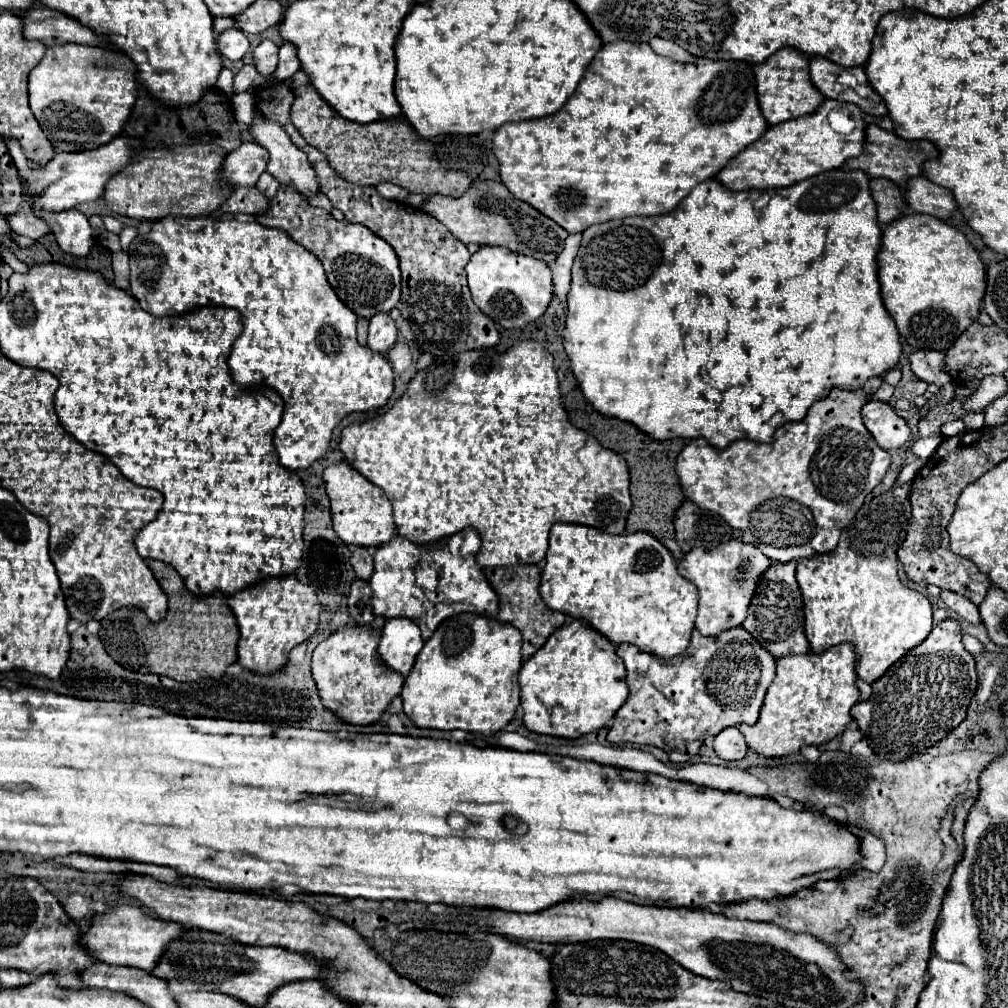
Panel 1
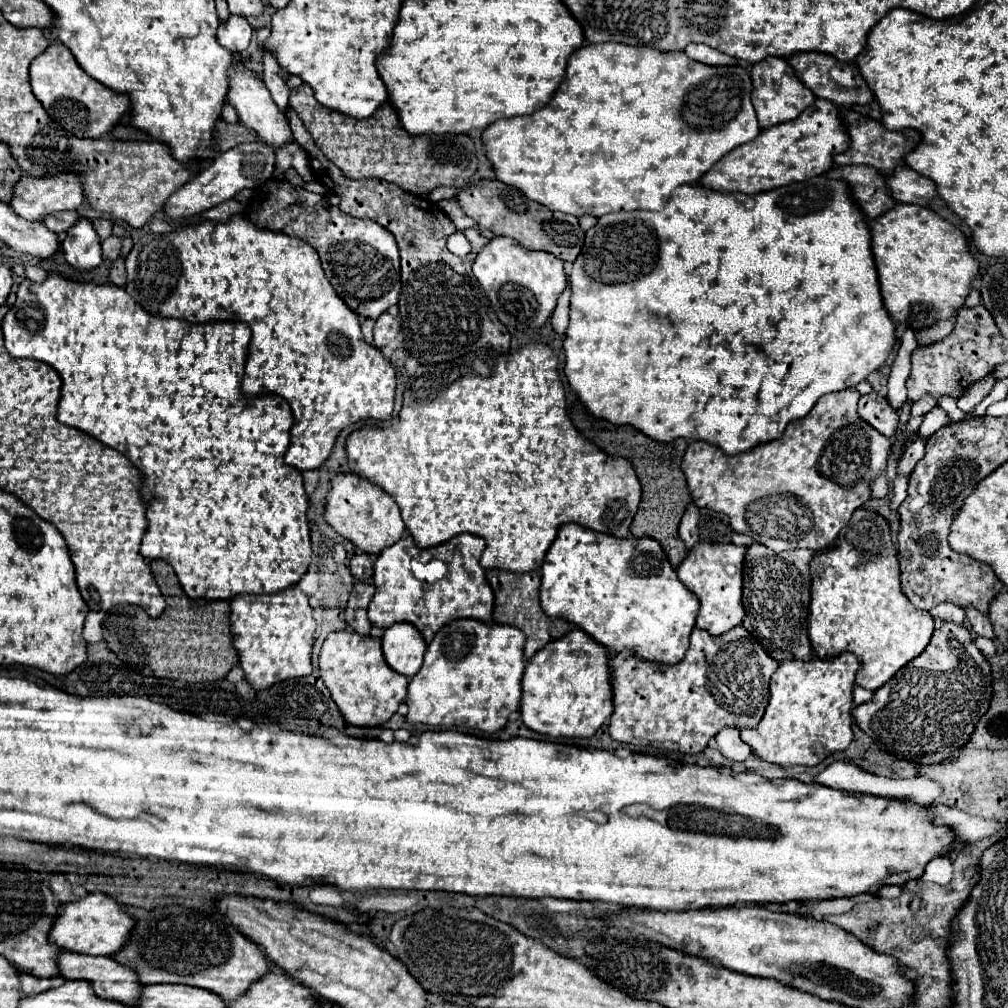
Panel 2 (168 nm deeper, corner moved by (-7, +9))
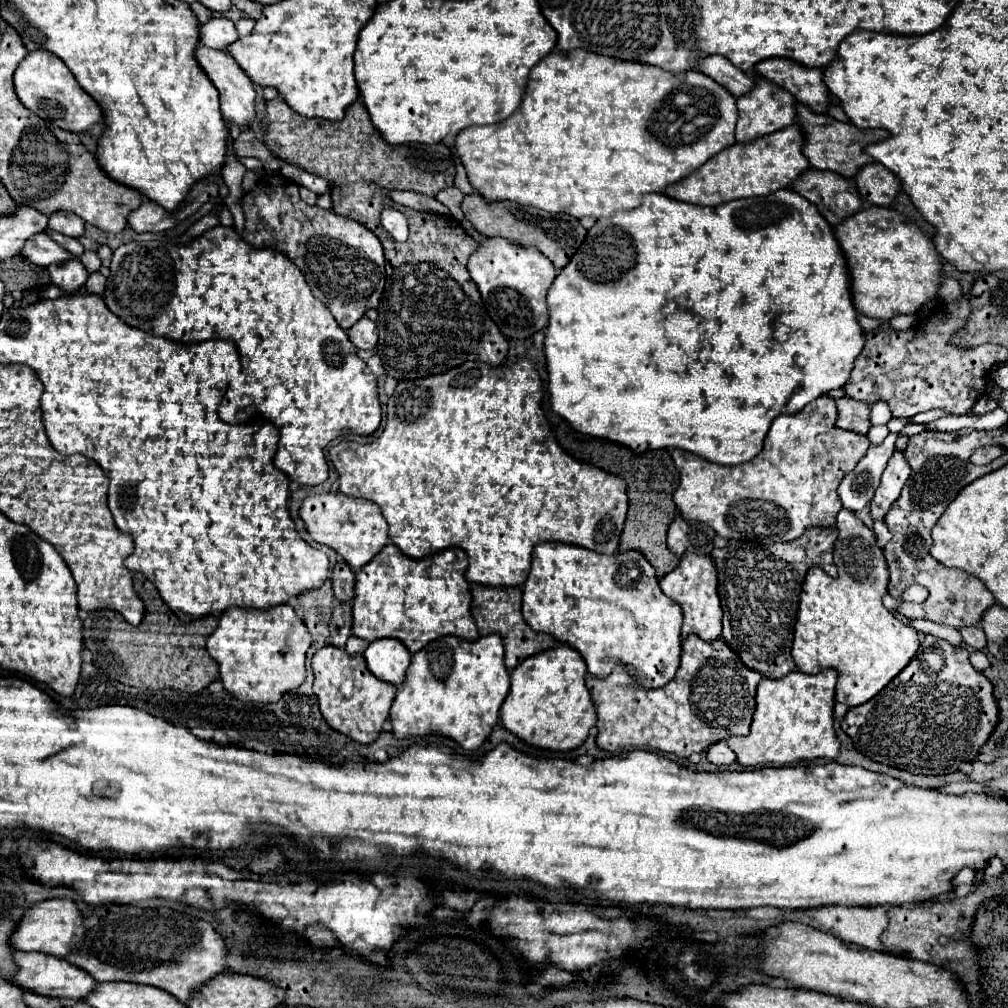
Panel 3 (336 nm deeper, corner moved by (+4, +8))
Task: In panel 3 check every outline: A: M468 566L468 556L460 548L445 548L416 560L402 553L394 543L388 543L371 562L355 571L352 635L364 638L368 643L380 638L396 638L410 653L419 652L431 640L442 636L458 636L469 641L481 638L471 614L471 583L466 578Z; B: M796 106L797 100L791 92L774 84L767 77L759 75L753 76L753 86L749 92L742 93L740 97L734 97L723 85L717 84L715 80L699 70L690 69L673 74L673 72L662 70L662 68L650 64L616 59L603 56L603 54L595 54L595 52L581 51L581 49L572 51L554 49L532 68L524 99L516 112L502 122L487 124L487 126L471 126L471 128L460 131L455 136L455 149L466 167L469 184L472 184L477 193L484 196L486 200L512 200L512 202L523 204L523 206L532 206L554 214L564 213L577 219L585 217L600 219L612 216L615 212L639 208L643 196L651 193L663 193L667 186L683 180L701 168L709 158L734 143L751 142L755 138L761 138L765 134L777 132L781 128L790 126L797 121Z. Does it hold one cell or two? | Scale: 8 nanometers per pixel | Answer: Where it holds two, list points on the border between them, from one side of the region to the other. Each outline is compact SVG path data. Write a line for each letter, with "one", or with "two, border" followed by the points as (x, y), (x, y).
A: one
B: two, border (737, 97), (735, 103), (738, 117), (734, 129), (734, 136), (737, 141)

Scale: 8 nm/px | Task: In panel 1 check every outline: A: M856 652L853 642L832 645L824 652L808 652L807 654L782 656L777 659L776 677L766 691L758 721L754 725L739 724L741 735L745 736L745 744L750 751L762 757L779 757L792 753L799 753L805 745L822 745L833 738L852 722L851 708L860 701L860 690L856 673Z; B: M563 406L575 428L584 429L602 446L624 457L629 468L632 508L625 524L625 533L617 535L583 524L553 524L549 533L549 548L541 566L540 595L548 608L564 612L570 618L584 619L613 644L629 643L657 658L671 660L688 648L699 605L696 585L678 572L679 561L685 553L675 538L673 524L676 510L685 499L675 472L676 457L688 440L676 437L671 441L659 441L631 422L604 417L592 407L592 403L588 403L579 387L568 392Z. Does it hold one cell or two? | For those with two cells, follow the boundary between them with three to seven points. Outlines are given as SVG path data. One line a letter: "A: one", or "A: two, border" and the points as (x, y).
A: one
B: two, border (625, 533), (638, 530), (647, 531), (675, 559), (679, 560)

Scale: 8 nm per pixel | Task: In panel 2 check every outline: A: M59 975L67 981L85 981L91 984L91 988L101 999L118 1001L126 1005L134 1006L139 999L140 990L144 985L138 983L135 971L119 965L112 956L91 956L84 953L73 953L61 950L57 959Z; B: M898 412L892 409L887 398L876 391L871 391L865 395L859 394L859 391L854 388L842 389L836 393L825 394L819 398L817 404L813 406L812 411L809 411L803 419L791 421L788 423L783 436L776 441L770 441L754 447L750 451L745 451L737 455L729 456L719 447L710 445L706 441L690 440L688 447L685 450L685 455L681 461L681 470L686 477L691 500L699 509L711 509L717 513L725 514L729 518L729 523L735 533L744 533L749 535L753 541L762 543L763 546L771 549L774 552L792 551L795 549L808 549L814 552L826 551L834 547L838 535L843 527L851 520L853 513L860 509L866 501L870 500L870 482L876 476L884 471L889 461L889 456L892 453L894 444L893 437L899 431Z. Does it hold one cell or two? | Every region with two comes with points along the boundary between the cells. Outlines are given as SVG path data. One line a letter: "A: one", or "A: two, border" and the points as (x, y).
A: one
B: two, border (861, 395), (857, 402), (857, 414), (881, 434), (892, 439)

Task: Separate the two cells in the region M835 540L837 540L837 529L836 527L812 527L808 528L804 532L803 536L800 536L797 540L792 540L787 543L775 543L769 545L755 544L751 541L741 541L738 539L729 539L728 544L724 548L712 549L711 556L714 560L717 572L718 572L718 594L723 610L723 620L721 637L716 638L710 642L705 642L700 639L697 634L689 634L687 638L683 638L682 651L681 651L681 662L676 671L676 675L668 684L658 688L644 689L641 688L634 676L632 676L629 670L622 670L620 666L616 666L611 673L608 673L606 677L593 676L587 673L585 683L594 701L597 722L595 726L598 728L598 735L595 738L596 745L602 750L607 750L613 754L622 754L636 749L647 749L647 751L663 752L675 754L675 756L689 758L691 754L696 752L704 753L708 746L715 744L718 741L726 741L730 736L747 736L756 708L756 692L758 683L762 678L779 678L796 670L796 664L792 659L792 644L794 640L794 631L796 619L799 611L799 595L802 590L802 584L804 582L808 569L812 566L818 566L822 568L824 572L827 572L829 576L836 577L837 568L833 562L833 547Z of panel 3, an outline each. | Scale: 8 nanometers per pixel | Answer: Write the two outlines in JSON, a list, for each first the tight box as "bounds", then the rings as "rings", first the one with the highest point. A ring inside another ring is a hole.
[{"bounds":[711,527,837,679],"rings":[[[812,527],[799,539],[787,543],[761,545],[751,541],[729,539],[724,548],[712,549],[711,556],[718,572],[718,594],[723,610],[721,637],[738,653],[740,661],[748,668],[760,672],[765,678],[776,679],[797,669],[791,649],[802,584],[808,569],[812,566],[818,566],[829,576],[836,577],[837,568],[833,562],[835,540],[837,540],[836,527]]]},{"bounds":[585,634,765,758],"rings":[[[697,634],[683,638],[681,662],[676,675],[668,684],[658,688],[641,688],[629,670],[616,666],[606,677],[587,673],[585,683],[594,701],[598,728],[596,745],[613,754],[622,754],[636,749],[675,754],[689,758],[696,752],[704,753],[708,746],[726,741],[730,736],[747,736],[756,708],[758,683],[765,678],[760,672],[748,668],[738,653],[720,638],[705,642]]]}]

